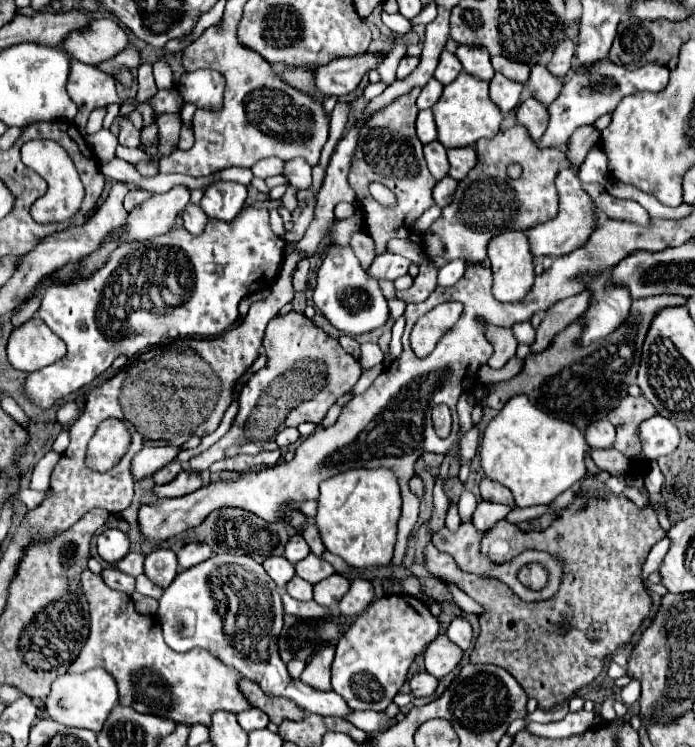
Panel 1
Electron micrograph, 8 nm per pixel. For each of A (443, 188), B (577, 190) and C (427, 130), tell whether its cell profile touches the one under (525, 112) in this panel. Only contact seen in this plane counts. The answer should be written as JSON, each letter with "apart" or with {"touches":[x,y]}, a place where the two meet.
{"A":"apart","B":"apart","C":"apart"}

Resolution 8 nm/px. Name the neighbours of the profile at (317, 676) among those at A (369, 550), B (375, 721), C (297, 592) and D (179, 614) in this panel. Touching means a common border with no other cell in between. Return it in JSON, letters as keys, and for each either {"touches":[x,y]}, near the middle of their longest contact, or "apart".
{"A":"apart","B":"apart","C":"apart","D":{"touches":[313,687]}}

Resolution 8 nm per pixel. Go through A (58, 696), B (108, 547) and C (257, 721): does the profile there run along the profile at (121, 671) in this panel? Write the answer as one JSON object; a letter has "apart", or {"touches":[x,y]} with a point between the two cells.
{"A":{"touches":[106,671]},"B":"apart","C":{"touches":[242,710]}}

